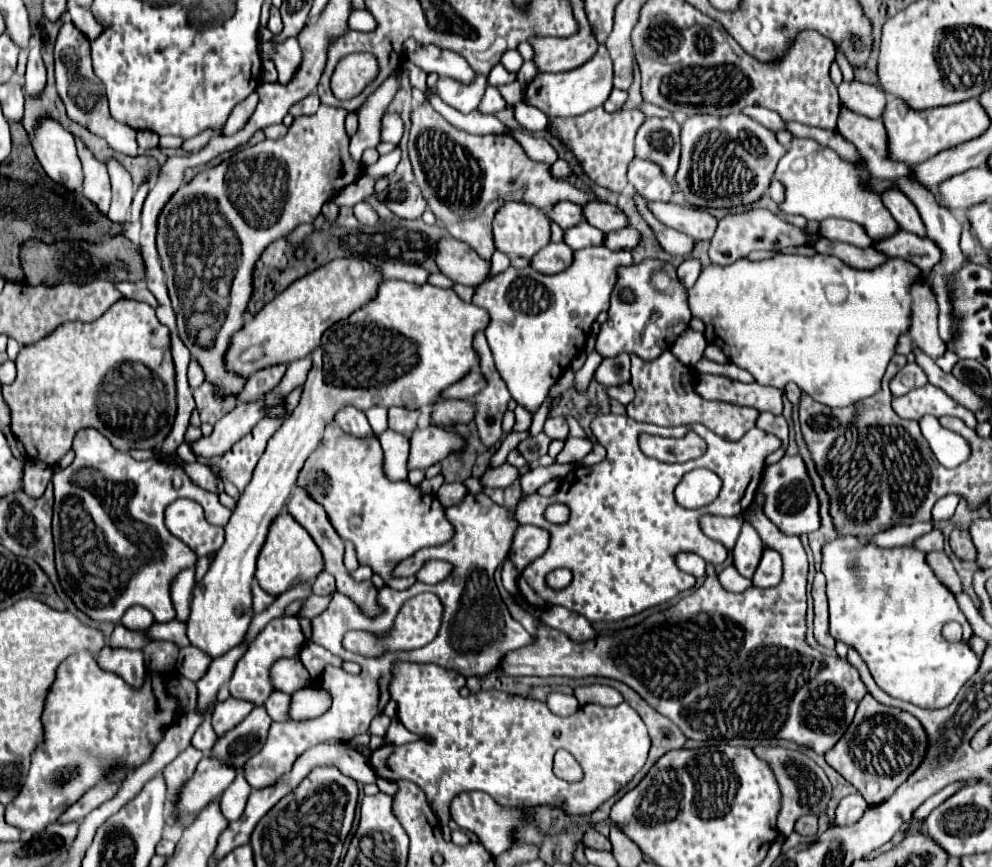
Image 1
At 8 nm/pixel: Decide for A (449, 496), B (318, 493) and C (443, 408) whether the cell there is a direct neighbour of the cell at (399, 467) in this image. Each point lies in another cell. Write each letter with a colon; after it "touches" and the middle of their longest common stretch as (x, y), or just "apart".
A: apart
B: touches (382, 464)
C: apart

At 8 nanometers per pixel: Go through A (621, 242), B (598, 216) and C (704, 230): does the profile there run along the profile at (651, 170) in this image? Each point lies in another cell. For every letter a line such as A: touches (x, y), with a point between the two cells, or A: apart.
A: apart
B: apart
C: touches (660, 201)

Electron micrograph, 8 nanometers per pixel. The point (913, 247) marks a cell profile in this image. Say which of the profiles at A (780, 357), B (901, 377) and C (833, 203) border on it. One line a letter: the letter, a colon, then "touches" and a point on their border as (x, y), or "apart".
A: touches (910, 262)
B: apart
C: touches (888, 236)

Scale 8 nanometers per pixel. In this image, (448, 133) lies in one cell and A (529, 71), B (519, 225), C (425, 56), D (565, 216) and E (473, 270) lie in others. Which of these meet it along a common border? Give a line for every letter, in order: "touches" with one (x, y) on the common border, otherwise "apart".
A: apart
B: touches (502, 205)
C: apart
D: touches (561, 201)
E: touches (468, 245)

